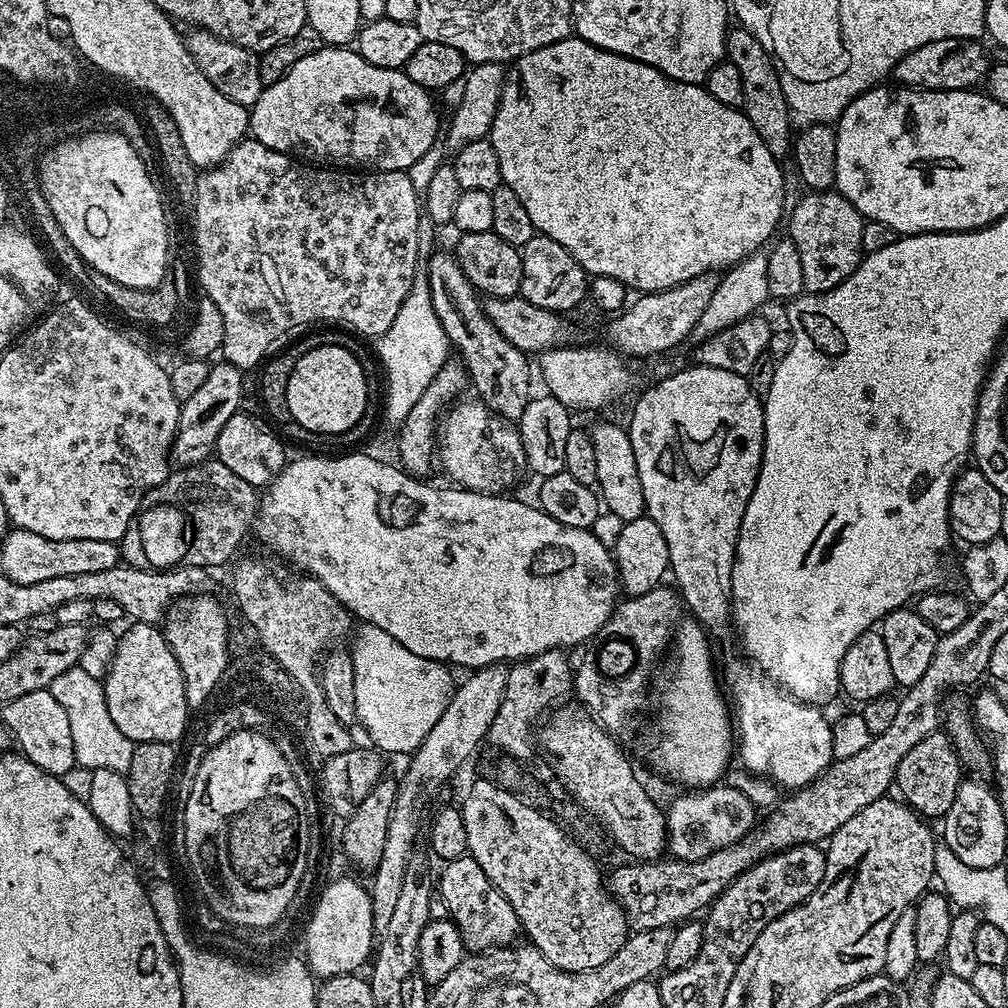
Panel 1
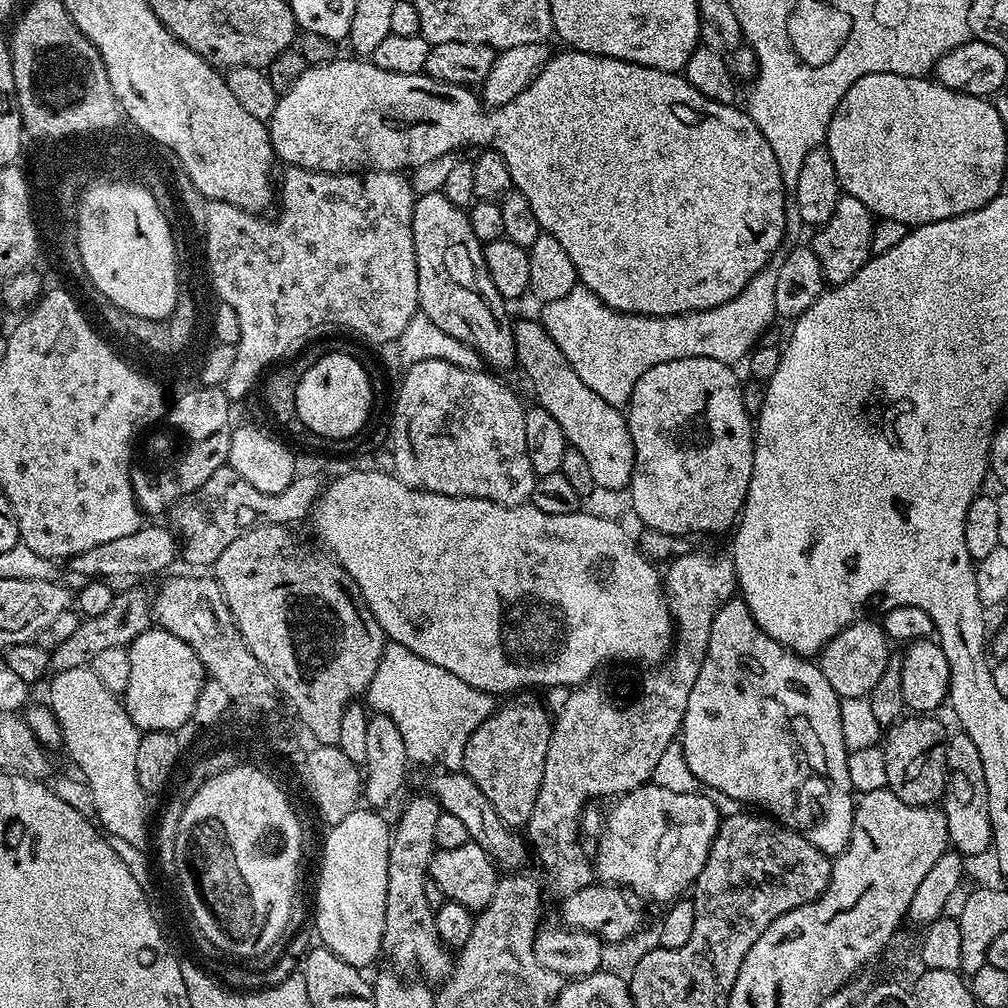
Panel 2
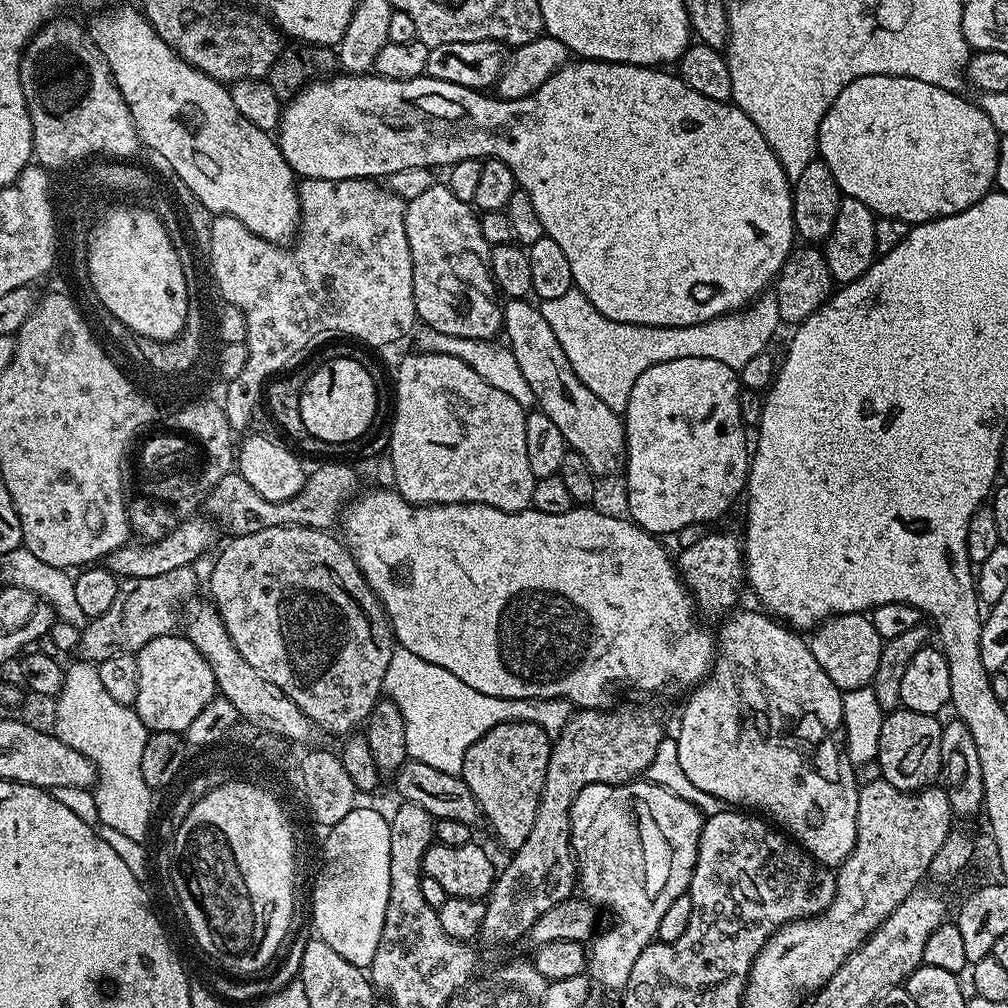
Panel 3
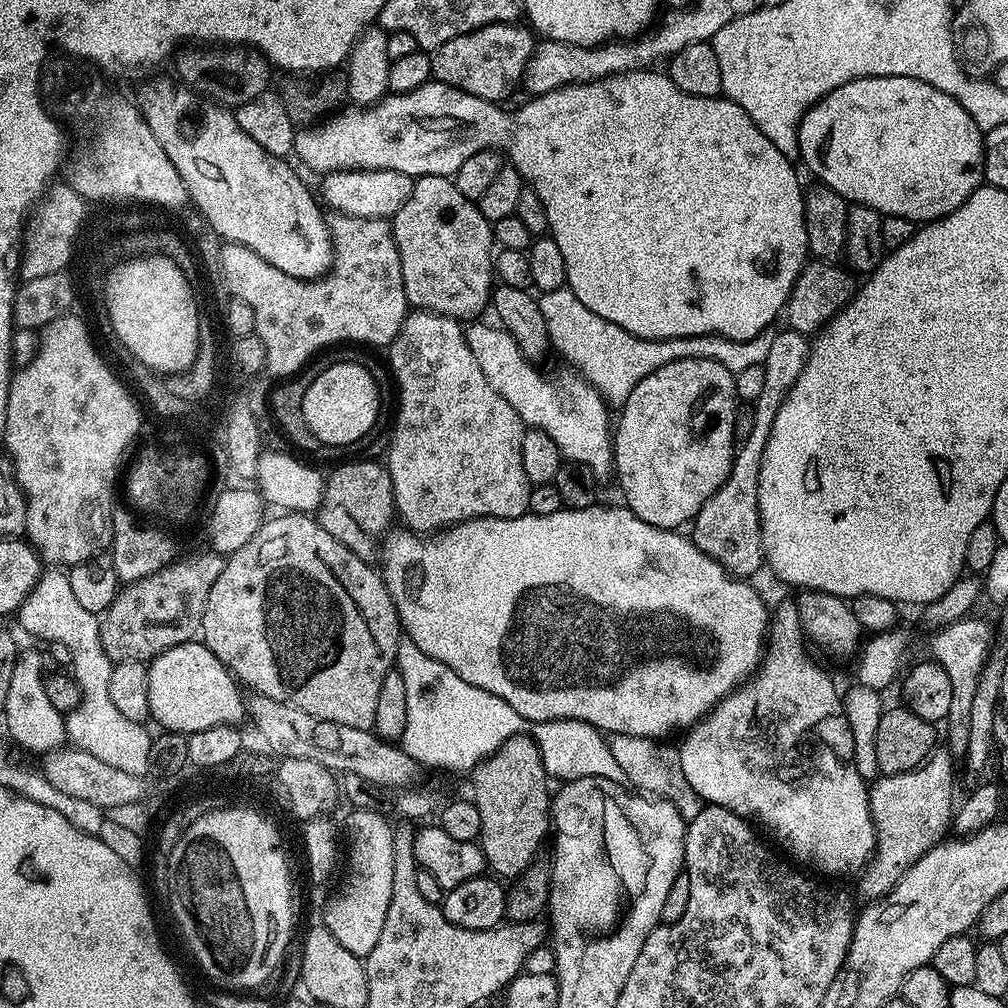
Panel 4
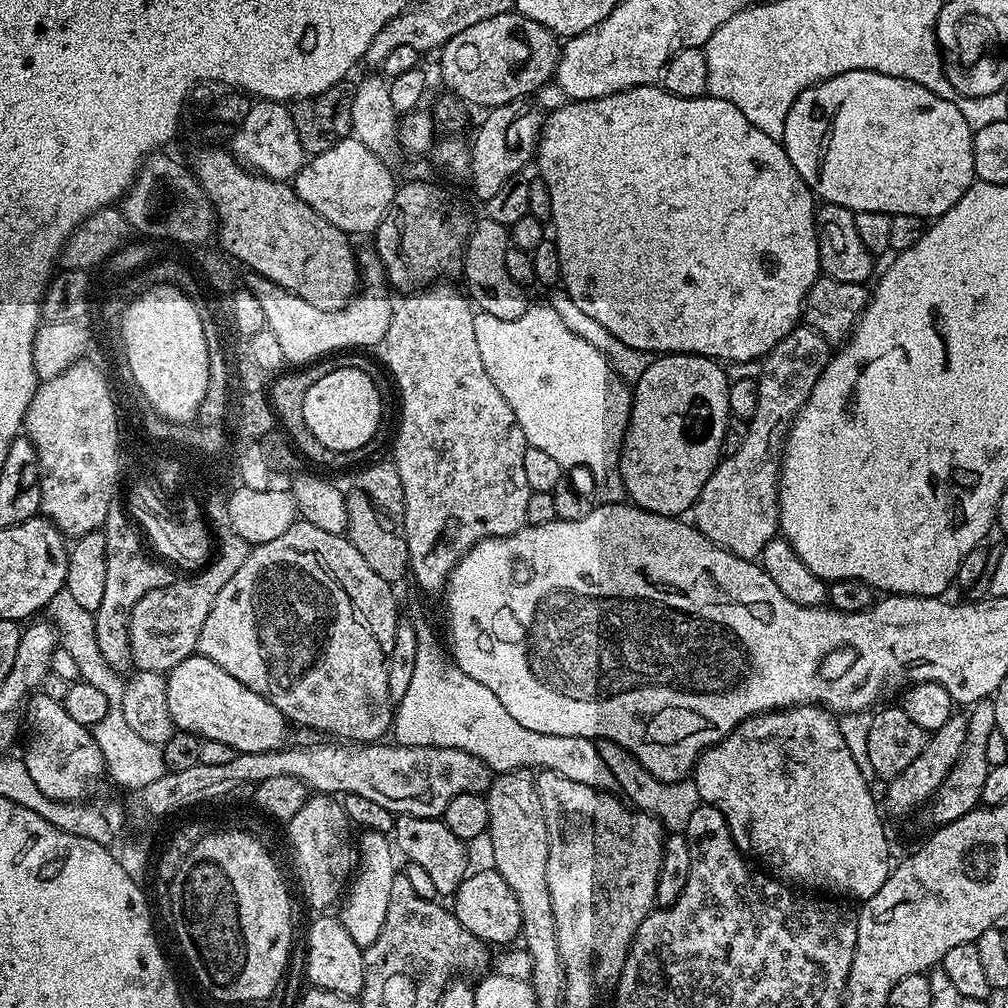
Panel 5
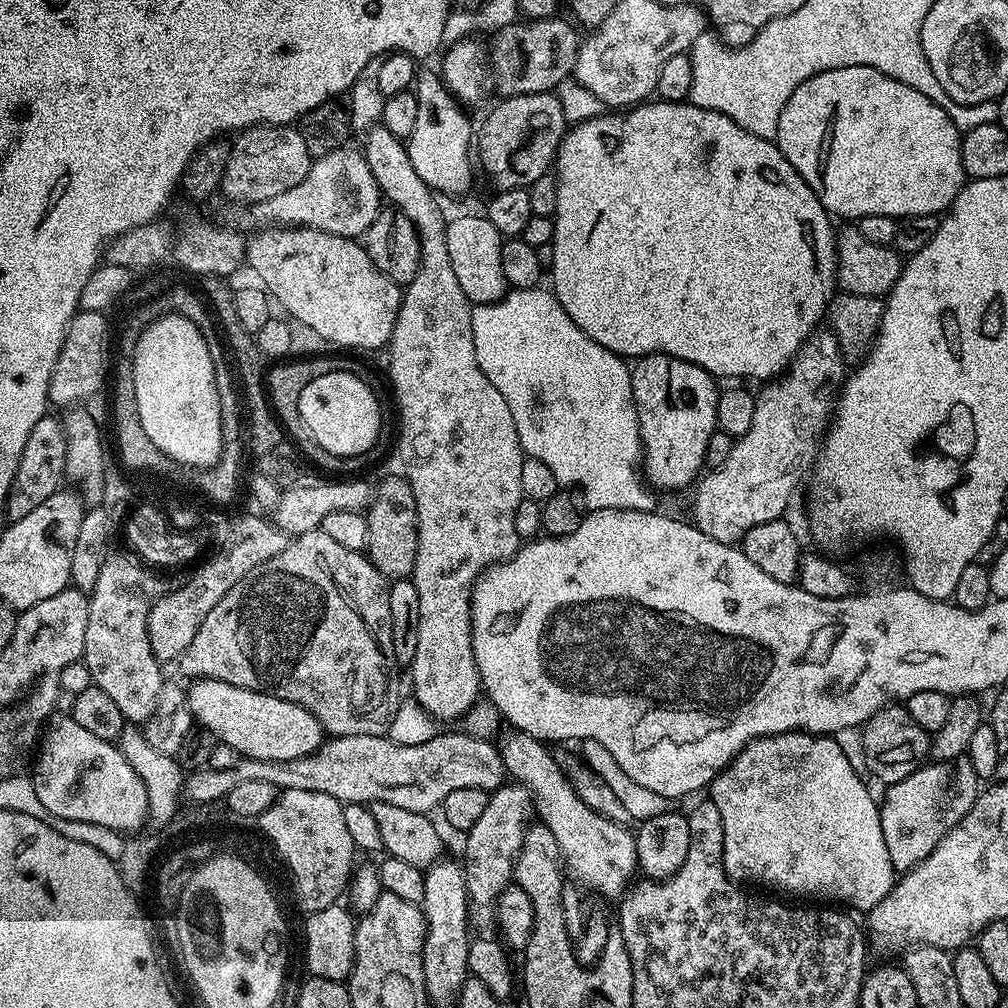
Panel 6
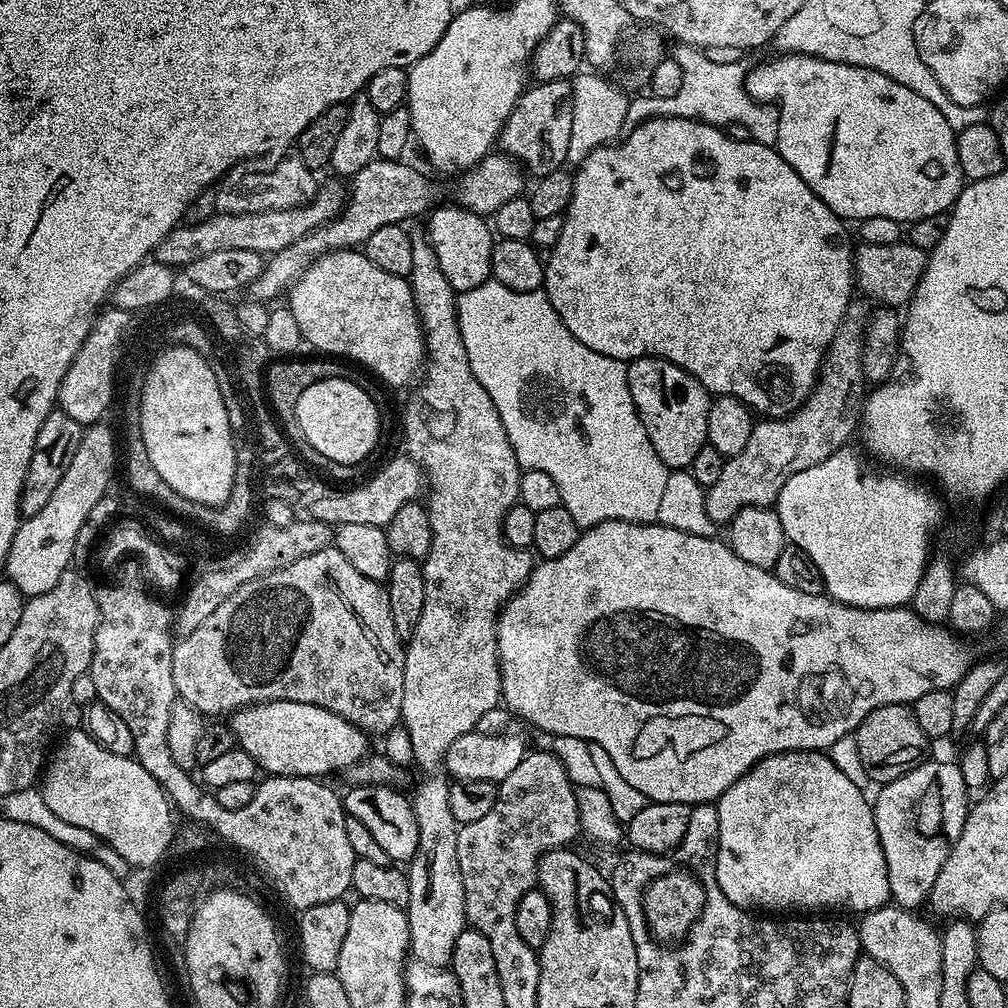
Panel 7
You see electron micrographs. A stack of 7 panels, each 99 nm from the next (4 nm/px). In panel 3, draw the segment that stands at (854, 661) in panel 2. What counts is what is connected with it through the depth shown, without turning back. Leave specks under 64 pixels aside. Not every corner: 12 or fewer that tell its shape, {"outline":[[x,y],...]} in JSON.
{"outline":[[833,614],[810,647],[841,693],[871,685],[885,641],[867,615]]}

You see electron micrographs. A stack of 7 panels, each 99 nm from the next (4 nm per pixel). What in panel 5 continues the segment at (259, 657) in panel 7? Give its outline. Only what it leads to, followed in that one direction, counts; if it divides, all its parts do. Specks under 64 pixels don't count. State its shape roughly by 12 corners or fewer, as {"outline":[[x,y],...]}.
{"outline":[[297,520],[255,545],[198,652],[293,725],[389,735],[386,654],[354,662],[351,600]]}

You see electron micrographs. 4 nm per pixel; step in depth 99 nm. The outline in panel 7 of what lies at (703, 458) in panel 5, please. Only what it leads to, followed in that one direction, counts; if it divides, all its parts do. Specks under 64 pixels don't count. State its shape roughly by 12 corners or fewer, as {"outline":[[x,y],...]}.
{"outline":[[658,356],[628,364],[658,458],[687,469],[708,438],[710,394]]}

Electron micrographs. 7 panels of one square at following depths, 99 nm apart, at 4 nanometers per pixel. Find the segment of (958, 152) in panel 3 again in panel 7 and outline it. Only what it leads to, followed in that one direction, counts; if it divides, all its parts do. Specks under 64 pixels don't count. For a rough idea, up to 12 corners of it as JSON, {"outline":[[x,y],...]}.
{"outline":[[801,52],[749,67],[780,157],[848,222],[947,213],[934,102]]}

